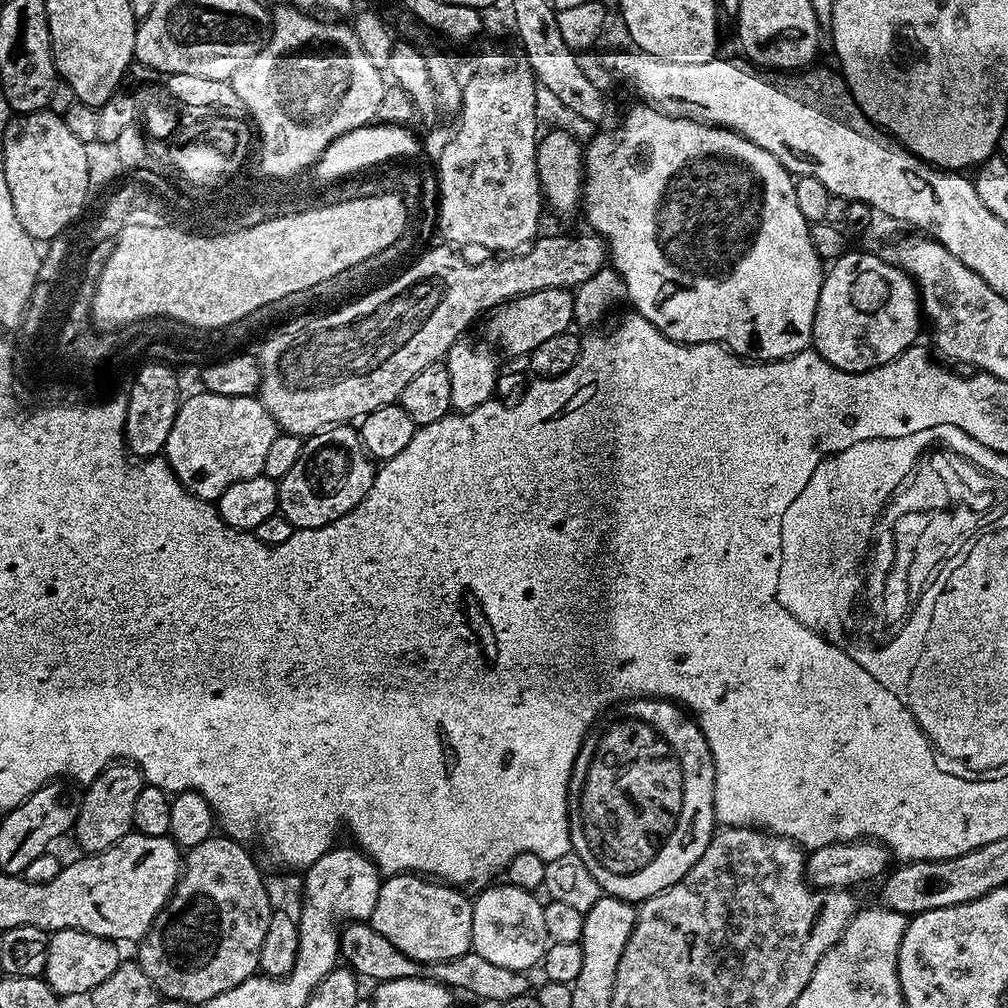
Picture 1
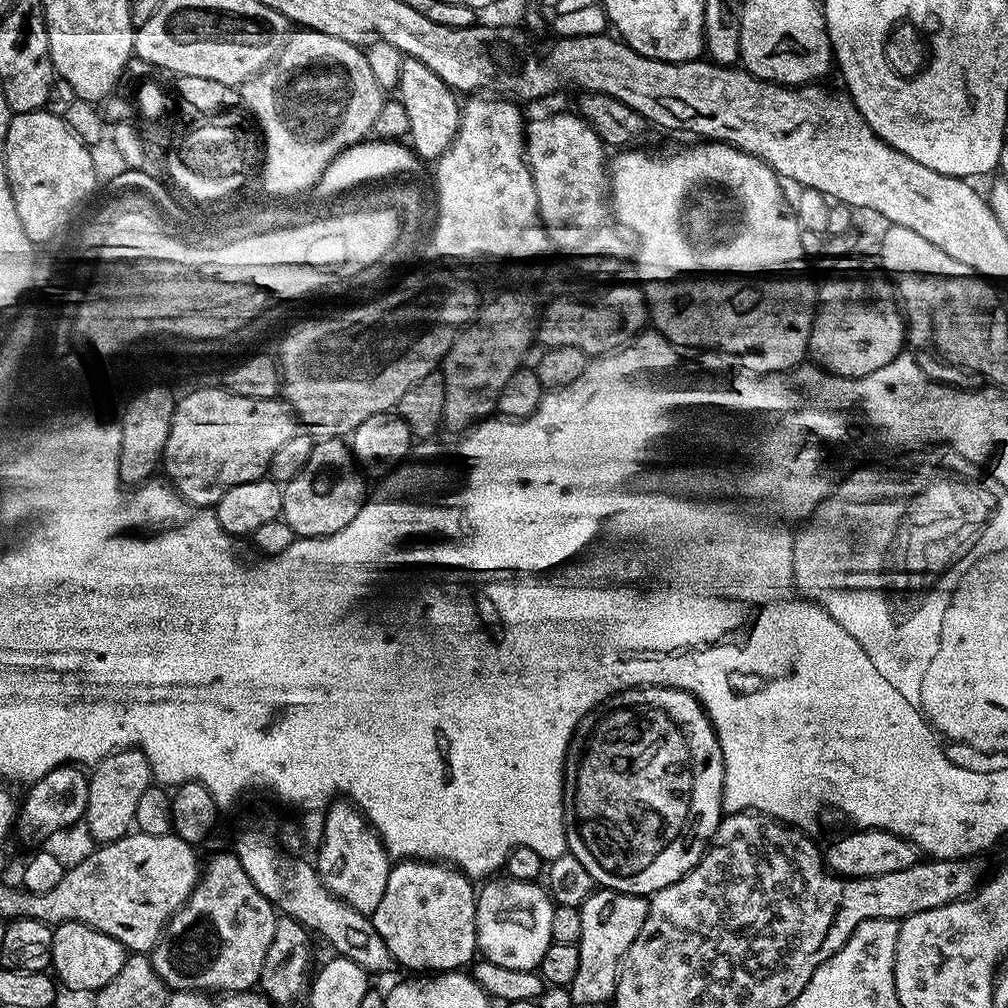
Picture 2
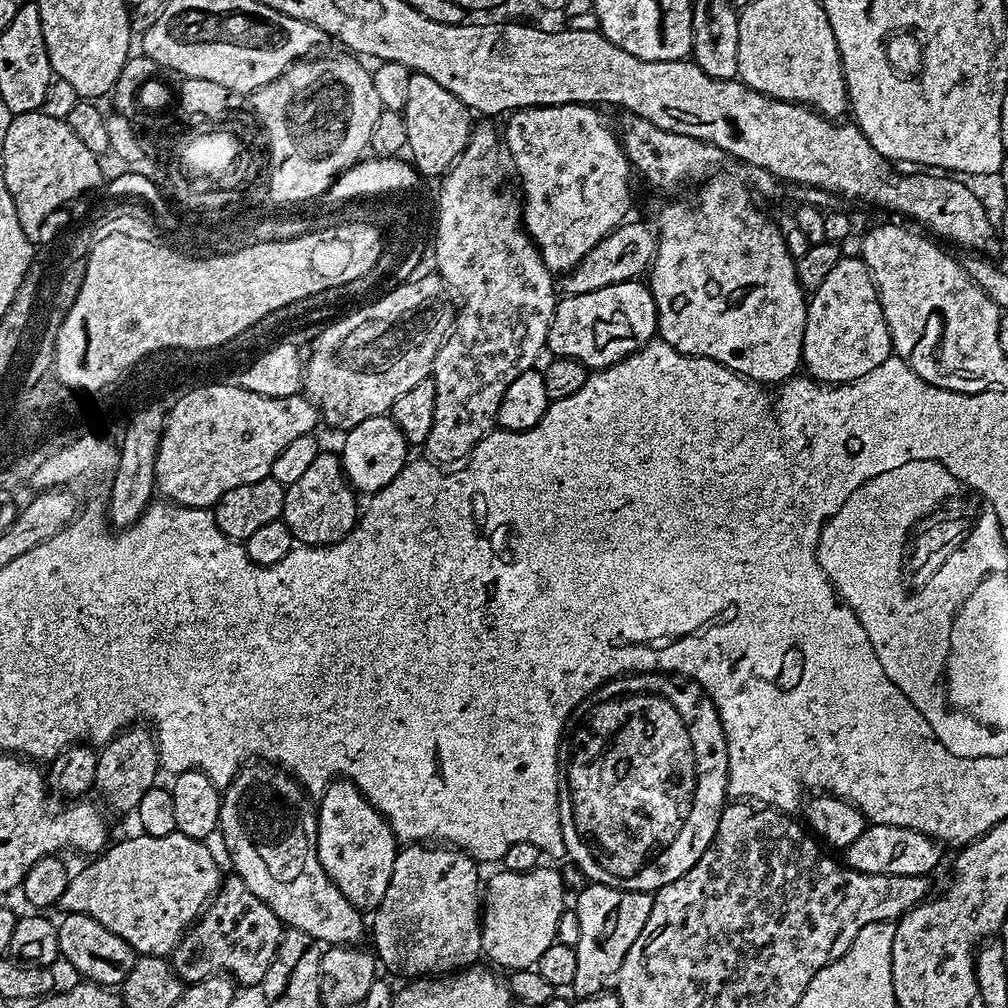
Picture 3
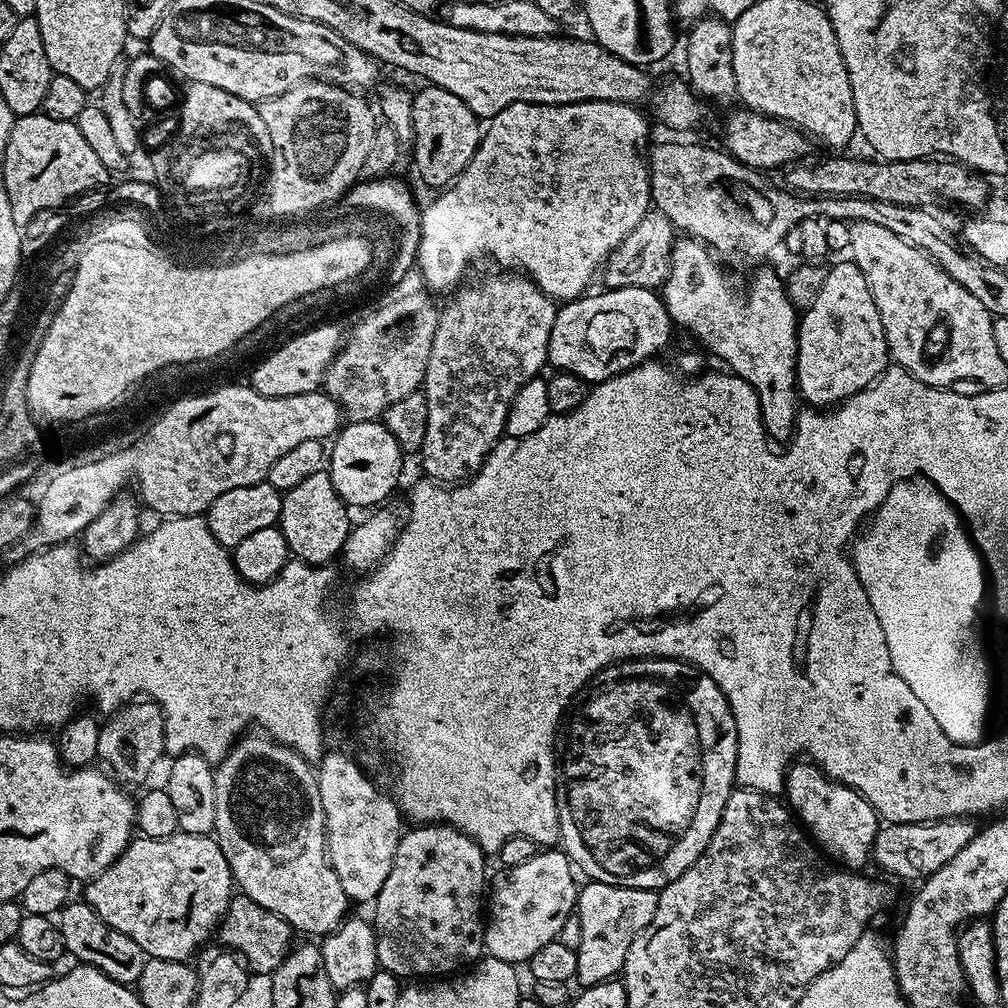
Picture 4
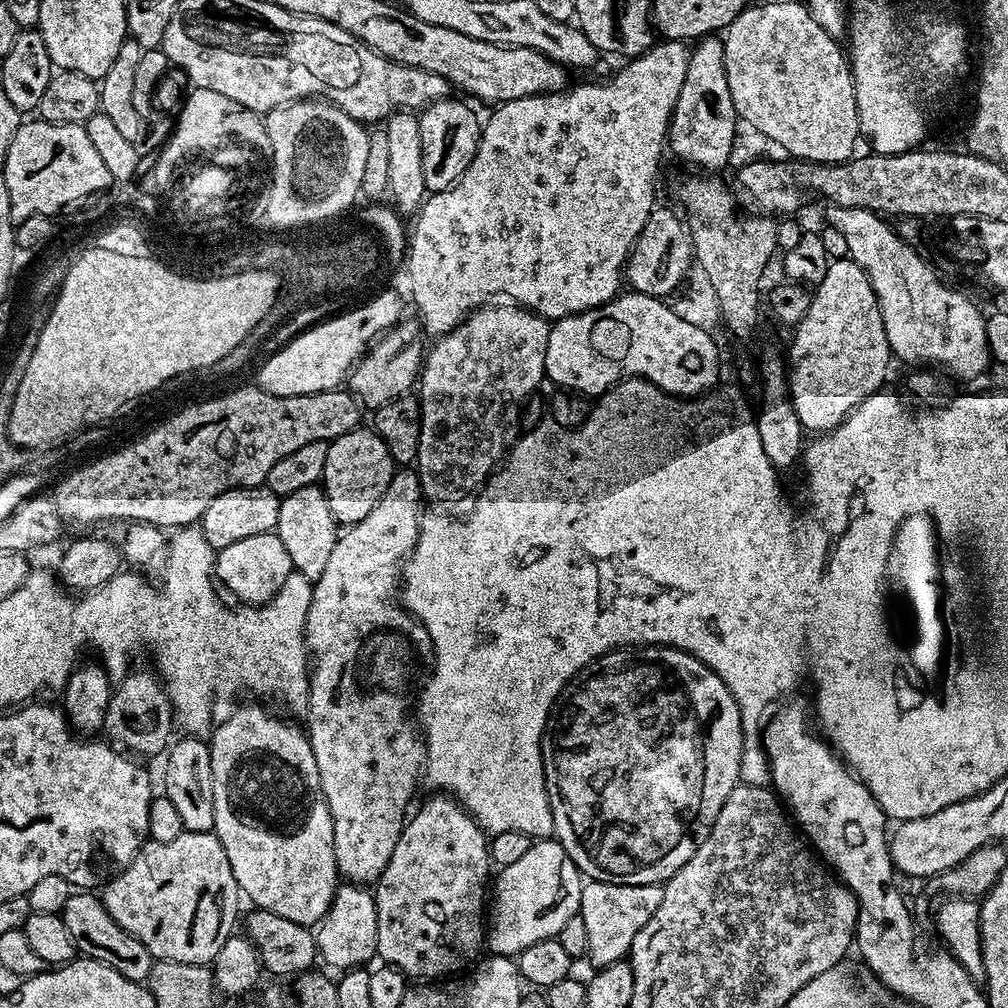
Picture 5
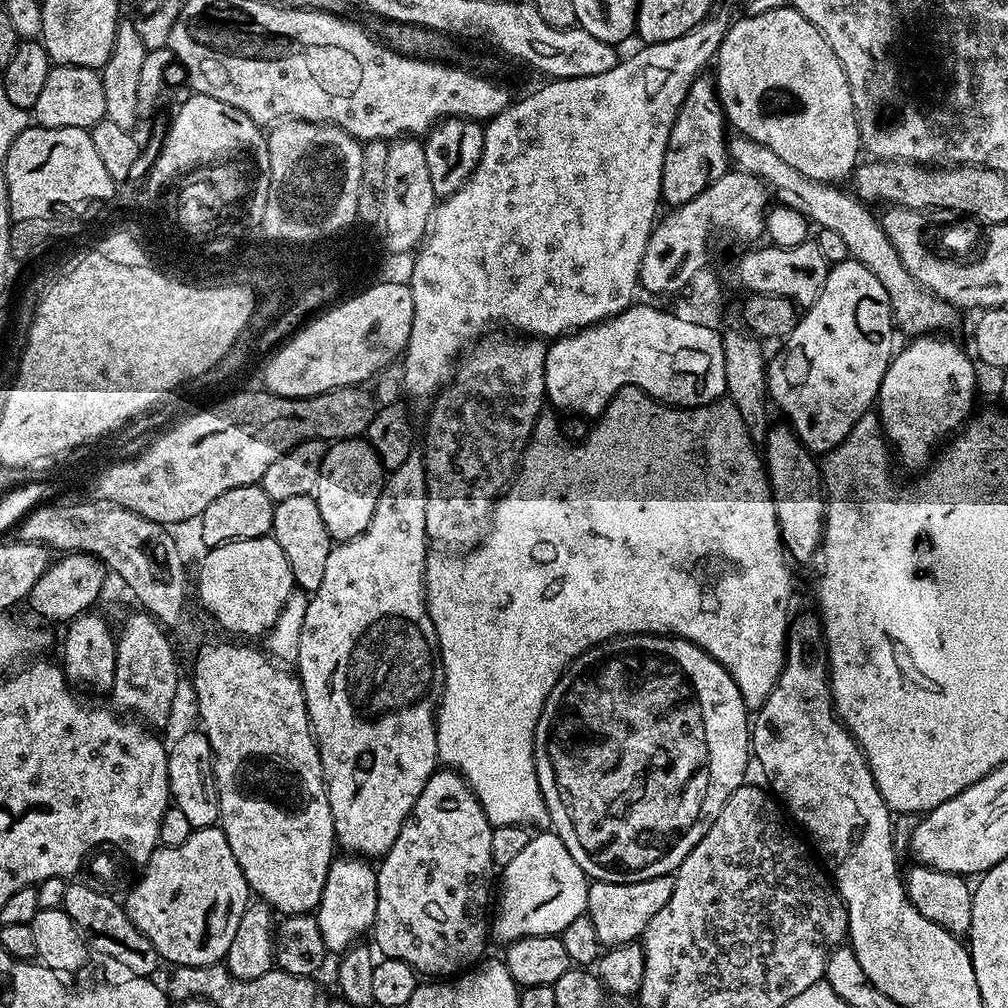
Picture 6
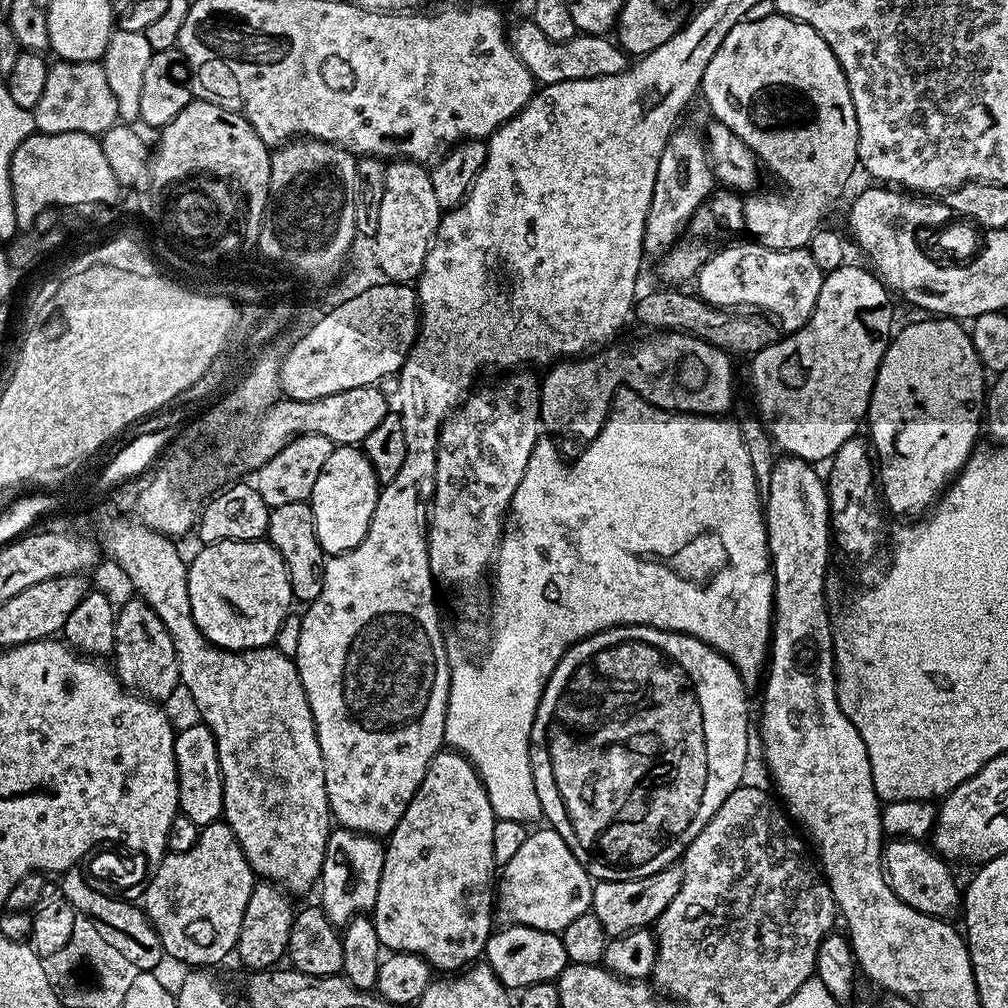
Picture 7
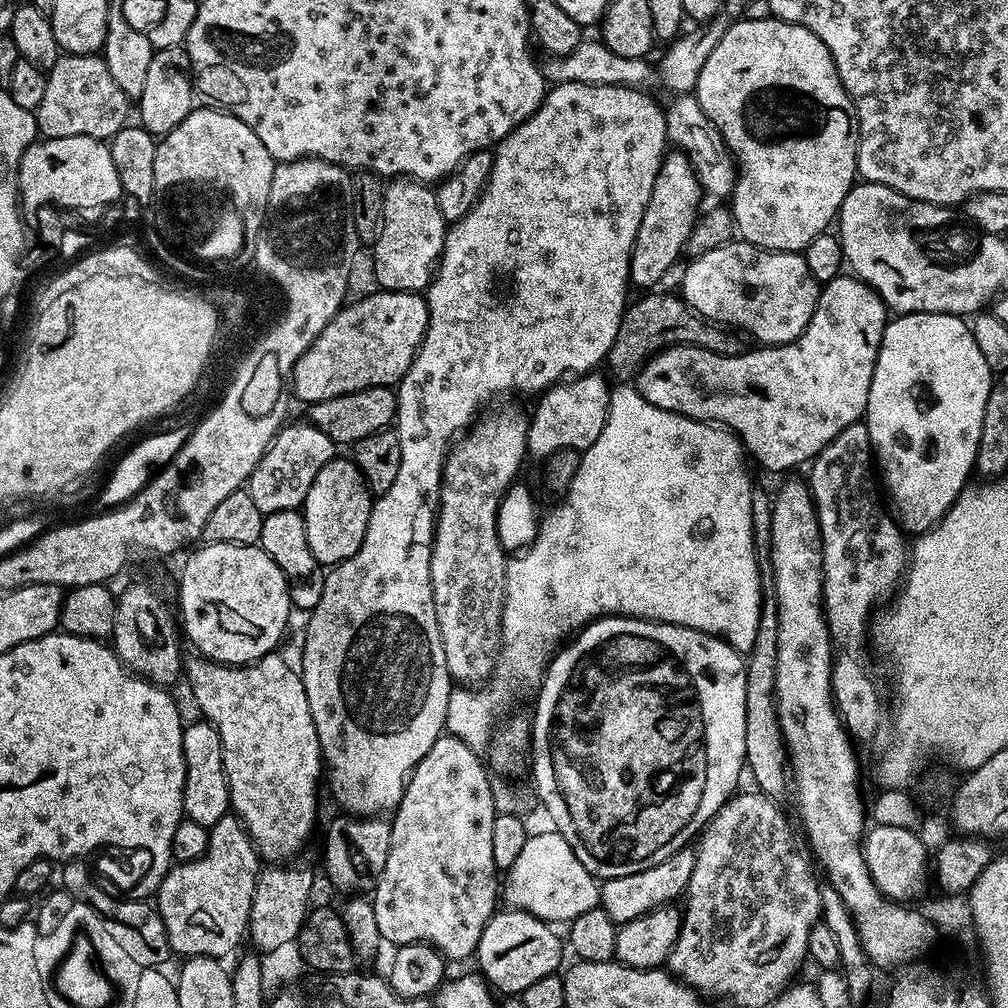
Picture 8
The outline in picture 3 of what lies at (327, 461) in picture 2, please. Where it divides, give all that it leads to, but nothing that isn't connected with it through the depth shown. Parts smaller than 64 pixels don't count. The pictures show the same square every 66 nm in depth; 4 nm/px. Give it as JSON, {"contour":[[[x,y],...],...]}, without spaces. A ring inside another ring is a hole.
{"contour":[[[321,451],[318,458],[314,458],[314,463],[302,473],[302,478],[298,482],[287,485],[284,490],[284,514],[283,521],[292,532],[293,541],[304,546],[319,546],[321,544],[336,544],[342,538],[351,534],[356,527],[358,519],[358,508],[356,512],[357,493],[344,476],[344,468],[340,465],[340,457],[335,451]]]}

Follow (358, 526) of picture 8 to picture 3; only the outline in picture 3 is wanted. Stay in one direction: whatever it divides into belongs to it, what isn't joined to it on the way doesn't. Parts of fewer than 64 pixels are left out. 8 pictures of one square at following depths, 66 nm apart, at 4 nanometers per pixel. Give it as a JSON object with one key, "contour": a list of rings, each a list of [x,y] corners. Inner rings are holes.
{"contour":[[[391,415],[366,418],[366,422],[358,422],[358,426],[347,429],[343,433],[344,449],[339,449],[340,465],[344,468],[344,476],[357,493],[375,494],[382,491],[403,470],[410,459],[410,445],[398,430]]]}

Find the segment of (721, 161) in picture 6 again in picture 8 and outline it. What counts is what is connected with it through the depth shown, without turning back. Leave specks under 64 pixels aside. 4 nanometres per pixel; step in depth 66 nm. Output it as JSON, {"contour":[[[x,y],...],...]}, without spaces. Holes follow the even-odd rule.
{"contour":[[[679,150],[669,151],[660,163],[658,178],[654,178],[654,190],[650,194],[650,202],[646,202],[642,222],[638,222],[628,275],[635,287],[637,284],[640,290],[655,289],[659,285],[656,283],[675,266],[676,259],[685,255],[688,239],[692,237],[693,227],[701,211],[700,196],[702,187],[690,161]]]}

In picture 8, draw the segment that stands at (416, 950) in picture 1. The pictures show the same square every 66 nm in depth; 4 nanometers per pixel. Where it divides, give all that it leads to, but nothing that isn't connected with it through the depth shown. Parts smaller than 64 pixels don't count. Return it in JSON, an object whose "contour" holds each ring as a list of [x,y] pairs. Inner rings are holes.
{"contour":[[[442,734],[436,739],[434,746],[430,746],[430,750],[426,750],[426,758],[422,758],[422,762],[418,762],[418,766],[412,772],[408,785],[404,787],[402,802],[397,806],[390,820],[392,833],[390,834],[390,854],[386,854],[386,866],[382,870],[380,879],[376,881],[374,891],[370,896],[374,906],[374,915],[378,921],[381,941],[388,943],[389,940],[392,946],[413,944],[414,942],[429,944],[437,948],[441,956],[448,962],[464,960],[467,956],[468,959],[475,957],[476,947],[482,938],[482,930],[493,912],[497,911],[498,908],[498,876],[496,880],[498,869],[494,862],[494,853],[492,853],[490,843],[490,837],[494,831],[494,818],[498,815],[498,809],[492,793],[493,781],[488,781],[488,772],[484,769],[484,764],[480,759],[482,759],[481,753],[475,752],[470,746],[466,746],[466,742],[462,742],[457,736]]]}

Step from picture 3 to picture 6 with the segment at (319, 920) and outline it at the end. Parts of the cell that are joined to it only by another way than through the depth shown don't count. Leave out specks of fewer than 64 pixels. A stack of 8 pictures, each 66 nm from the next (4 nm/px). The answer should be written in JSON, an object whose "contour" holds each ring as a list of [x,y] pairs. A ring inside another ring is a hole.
{"contour":[[[204,644],[197,650],[196,657],[192,660],[192,692],[196,695],[196,708],[200,711],[201,722],[204,723],[202,731],[207,736],[212,751],[214,778],[218,786],[220,803],[218,826],[226,834],[226,842],[230,842],[230,850],[234,850],[234,858],[238,858],[238,866],[242,866],[242,874],[246,878],[248,887],[255,895],[257,892],[260,895],[257,897],[277,913],[284,916],[303,916],[315,913],[316,907],[320,905],[322,890],[326,886],[326,876],[338,845],[334,818],[328,801],[328,787],[324,784],[320,752],[316,748],[316,738],[312,735],[312,724],[308,720],[304,691],[299,679],[293,673],[291,676],[284,668],[287,667],[281,666],[264,650],[258,652],[254,648],[239,648],[236,644]]]}

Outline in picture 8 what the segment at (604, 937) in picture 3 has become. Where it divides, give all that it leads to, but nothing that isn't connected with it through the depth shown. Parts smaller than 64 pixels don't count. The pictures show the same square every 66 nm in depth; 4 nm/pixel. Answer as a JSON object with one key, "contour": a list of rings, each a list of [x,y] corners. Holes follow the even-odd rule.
{"contour":[[[691,847],[678,850],[666,858],[666,862],[658,862],[650,870],[642,870],[638,874],[626,874],[622,878],[606,880],[600,884],[599,907],[610,914],[610,918],[618,926],[630,922],[634,918],[644,916],[655,908],[663,908],[679,901],[687,893],[690,874],[694,874],[696,853]]]}

